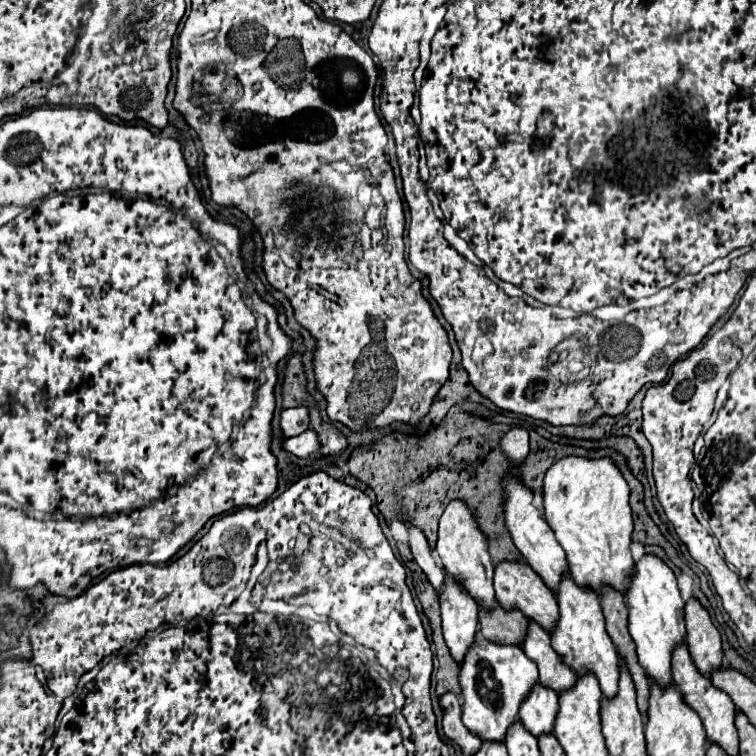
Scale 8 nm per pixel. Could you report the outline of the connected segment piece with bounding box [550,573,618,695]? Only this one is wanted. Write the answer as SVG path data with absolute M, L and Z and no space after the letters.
M564 573L556 589L556 601L558 601L560 617L556 625L550 629L550 641L554 651L560 651L568 667L572 667L574 671L580 671L580 667L588 667L588 671L596 673L604 695L616 695L618 651L606 633L604 615L602 615L602 607L600 607L600 599L596 591L592 587L576 585L574 579Z

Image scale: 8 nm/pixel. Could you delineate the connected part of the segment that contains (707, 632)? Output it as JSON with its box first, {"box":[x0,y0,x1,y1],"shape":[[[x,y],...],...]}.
{"box":[684,597,722,675],"shape":[[[690,597],[684,607],[686,619],[686,643],[690,655],[702,675],[710,675],[712,669],[722,665],[722,643],[720,633],[712,625],[708,611],[696,597]]]}

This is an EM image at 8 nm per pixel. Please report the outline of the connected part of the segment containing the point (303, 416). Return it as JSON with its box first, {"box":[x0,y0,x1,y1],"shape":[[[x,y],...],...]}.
{"box":[280,407,310,437],"shape":[[[292,407],[292,409],[284,409],[284,411],[282,411],[280,427],[282,427],[282,431],[284,431],[284,437],[298,435],[298,433],[306,431],[308,425],[310,425],[308,407]]]}

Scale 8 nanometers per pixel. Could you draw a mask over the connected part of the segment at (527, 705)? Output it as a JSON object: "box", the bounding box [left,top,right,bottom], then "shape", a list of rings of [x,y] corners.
{"box":[518,681,556,737],"shape":[[[538,681],[520,703],[518,715],[534,737],[552,731],[552,719],[556,717],[556,699],[556,691]]]}

